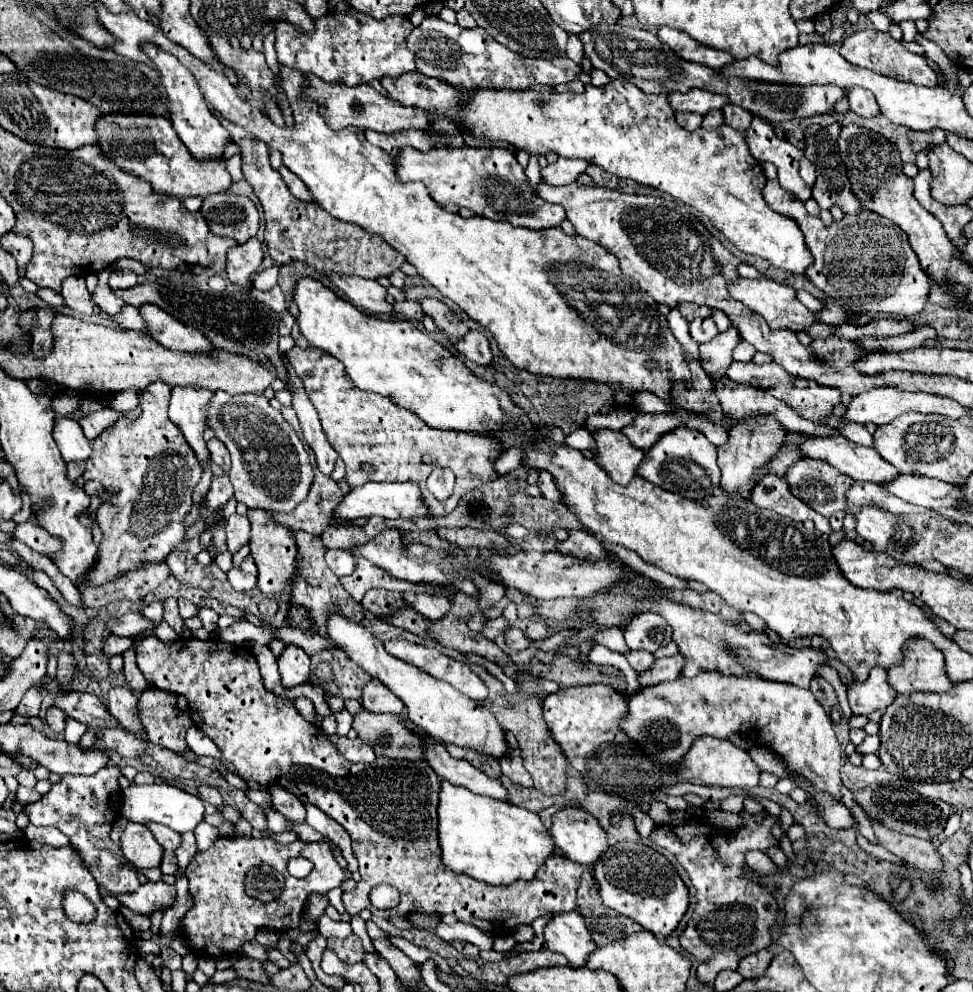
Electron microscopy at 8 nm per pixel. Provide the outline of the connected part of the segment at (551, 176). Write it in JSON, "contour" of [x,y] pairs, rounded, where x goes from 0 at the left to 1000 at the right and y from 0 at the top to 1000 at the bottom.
{"contour":[[[572,159],[570,165],[564,165],[560,169],[556,169],[556,179],[564,185],[564,188],[581,188],[581,185],[589,185],[593,181],[593,177],[605,167],[605,163],[601,161],[587,161],[587,159]]]}

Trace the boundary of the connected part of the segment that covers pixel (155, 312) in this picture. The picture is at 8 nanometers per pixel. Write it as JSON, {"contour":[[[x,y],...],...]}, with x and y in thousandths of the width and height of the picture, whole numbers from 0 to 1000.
{"contour":[[[147,306],[143,317],[151,329],[151,335],[165,349],[182,355],[217,355],[217,345],[202,333],[186,327],[159,306]]]}

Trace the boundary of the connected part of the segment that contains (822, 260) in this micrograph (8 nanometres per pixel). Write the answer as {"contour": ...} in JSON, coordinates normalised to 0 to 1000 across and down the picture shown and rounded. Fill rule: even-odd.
{"contour":[[[799,181],[788,183],[784,190],[784,200],[790,210],[815,220],[825,232],[829,240],[827,246],[838,260],[829,272],[829,278],[852,300],[868,306],[868,310],[877,315],[916,317],[922,321],[936,321],[951,310],[955,298],[955,278],[949,274],[930,234],[916,222],[905,220],[893,210],[885,210],[883,216],[856,222],[854,228],[848,228],[844,220],[831,218],[825,204],[817,196],[805,192]],[[926,258],[930,258],[928,272]]]}

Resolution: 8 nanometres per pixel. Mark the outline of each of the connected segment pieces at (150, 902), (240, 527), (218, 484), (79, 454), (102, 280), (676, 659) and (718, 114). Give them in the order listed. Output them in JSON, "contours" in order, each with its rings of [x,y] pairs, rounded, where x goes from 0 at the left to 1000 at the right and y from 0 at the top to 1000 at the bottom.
{"contours":[[[[163,887],[163,889],[149,889],[135,901],[118,901],[118,903],[126,913],[135,915],[137,919],[155,923],[165,913],[178,911],[180,901],[182,901],[180,893],[170,891],[168,887]]],[[[239,518],[235,520],[233,524],[233,546],[235,546],[235,556],[244,556],[254,544],[256,544],[256,524],[254,520],[246,520],[246,518]]],[[[233,478],[229,480],[219,480],[217,484],[217,492],[213,496],[213,502],[211,502],[211,508],[215,514],[225,514],[233,508],[233,504],[239,500],[239,488],[235,484]]],[[[59,421],[54,442],[67,466],[81,466],[94,460],[94,446],[87,442],[81,425],[75,421]]],[[[110,270],[110,274],[102,274],[102,276],[100,276],[100,288],[98,288],[94,300],[96,300],[96,304],[98,304],[104,313],[108,313],[110,317],[120,317],[120,315],[126,310],[126,302],[120,300],[120,298],[116,296],[116,292],[112,290],[112,286],[110,286],[112,274],[116,274],[116,270]]],[[[694,659],[690,663],[677,663],[675,667],[671,667],[671,673],[667,673],[667,677],[657,679],[657,698],[667,692],[681,690],[683,685],[694,685],[696,675],[700,675],[700,671],[702,671],[700,659]]],[[[733,111],[733,113],[725,115],[725,119],[723,119],[723,129],[725,131],[733,131],[741,125],[743,125],[743,113],[741,111]]]]}

